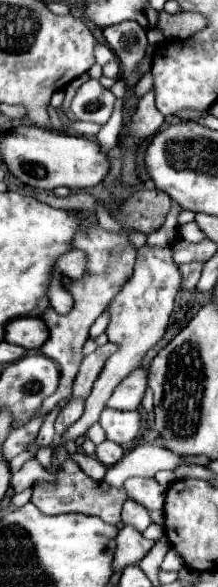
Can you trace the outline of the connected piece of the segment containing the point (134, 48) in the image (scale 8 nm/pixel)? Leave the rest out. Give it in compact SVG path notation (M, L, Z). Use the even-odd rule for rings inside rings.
M122 21L118 25L106 27L102 31L102 37L104 37L106 45L120 59L120 63L124 67L122 77L128 81L128 85L132 89L132 85L140 79L140 75L136 75L134 69L140 63L140 59L144 57L144 51L146 51L146 45L148 45L146 29L142 29L134 21Z

